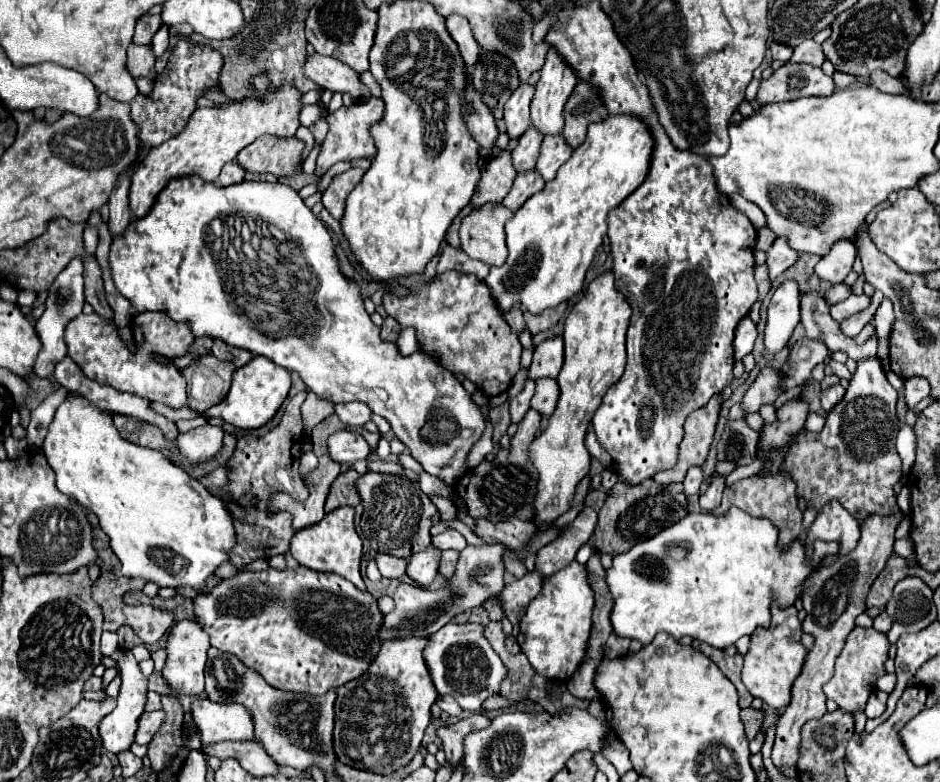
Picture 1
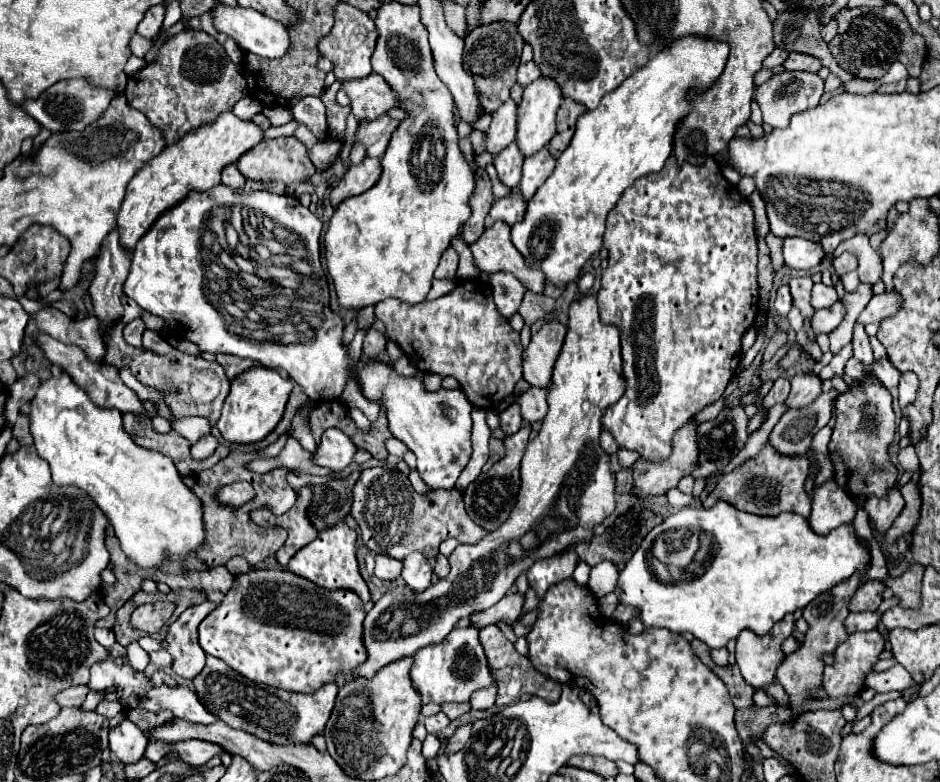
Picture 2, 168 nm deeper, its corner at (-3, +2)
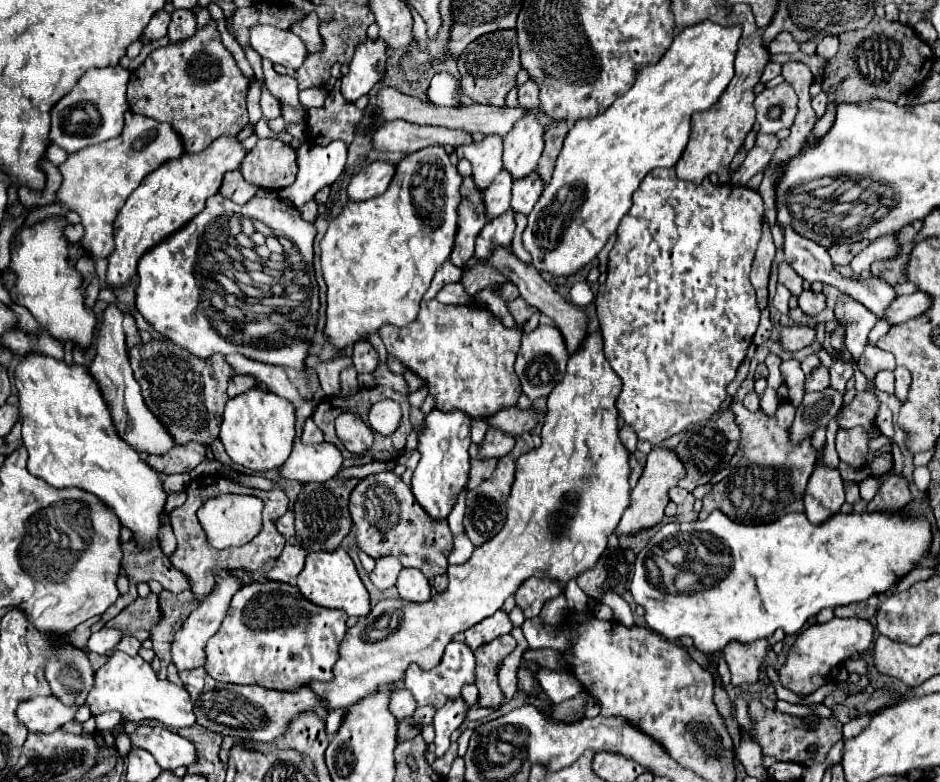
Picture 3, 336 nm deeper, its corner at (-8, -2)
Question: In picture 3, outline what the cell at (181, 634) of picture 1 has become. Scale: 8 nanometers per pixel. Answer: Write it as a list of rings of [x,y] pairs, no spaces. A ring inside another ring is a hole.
[[[217,571],[217,577],[215,577],[215,589],[211,595],[207,595],[203,599],[203,603],[185,619],[181,631],[177,631],[175,635],[175,641],[173,641],[173,663],[177,665],[179,671],[185,671],[185,669],[195,669],[195,667],[201,667],[205,663],[205,643],[217,633],[227,609],[229,609],[229,601],[231,597],[237,593],[237,589],[241,587],[239,579],[233,577],[229,571]]]

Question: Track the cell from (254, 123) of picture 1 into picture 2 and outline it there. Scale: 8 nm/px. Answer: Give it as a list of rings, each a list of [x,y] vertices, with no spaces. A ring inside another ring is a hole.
[[[224,111],[214,123],[204,123],[188,131],[178,143],[164,147],[160,155],[156,155],[152,161],[138,169],[138,173],[126,187],[126,197],[116,219],[120,229],[120,241],[124,243],[124,247],[134,249],[134,245],[150,229],[150,225],[166,209],[180,203],[188,195],[188,189],[206,191],[218,185],[222,167],[236,163],[242,153],[258,145],[262,139],[264,129],[260,125],[256,125],[254,121],[244,121],[230,111]]]

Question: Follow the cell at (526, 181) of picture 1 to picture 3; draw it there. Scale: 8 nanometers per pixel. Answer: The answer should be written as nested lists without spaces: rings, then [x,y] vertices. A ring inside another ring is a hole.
[[[513,211],[503,213],[501,217],[493,219],[491,223],[487,223],[481,233],[477,235],[477,243],[475,243],[475,259],[487,259],[497,247],[509,247],[511,239],[513,239],[513,231],[515,231],[515,219],[513,219]]]

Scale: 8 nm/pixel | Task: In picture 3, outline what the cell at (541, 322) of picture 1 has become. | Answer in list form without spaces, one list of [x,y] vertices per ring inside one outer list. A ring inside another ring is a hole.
[[[517,297],[515,301],[509,301],[509,303],[507,303],[507,309],[509,309],[509,313],[513,315],[513,319],[515,319],[517,327],[523,327],[523,323],[525,323],[525,321],[529,321],[529,317],[537,311],[535,307],[527,305],[521,297]]]

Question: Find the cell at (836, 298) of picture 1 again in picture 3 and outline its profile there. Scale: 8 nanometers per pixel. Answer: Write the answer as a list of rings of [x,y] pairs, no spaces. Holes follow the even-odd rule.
[[[803,291],[799,297],[799,309],[809,315],[815,317],[817,313],[821,313],[825,309],[825,295],[823,293],[813,293],[813,291]]]

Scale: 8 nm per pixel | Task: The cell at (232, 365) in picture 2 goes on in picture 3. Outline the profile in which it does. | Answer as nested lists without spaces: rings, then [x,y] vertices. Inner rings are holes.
[[[235,375],[231,377],[229,381],[229,397],[235,397],[235,395],[241,395],[241,391],[245,393],[249,387],[255,385],[255,379],[251,375]]]

